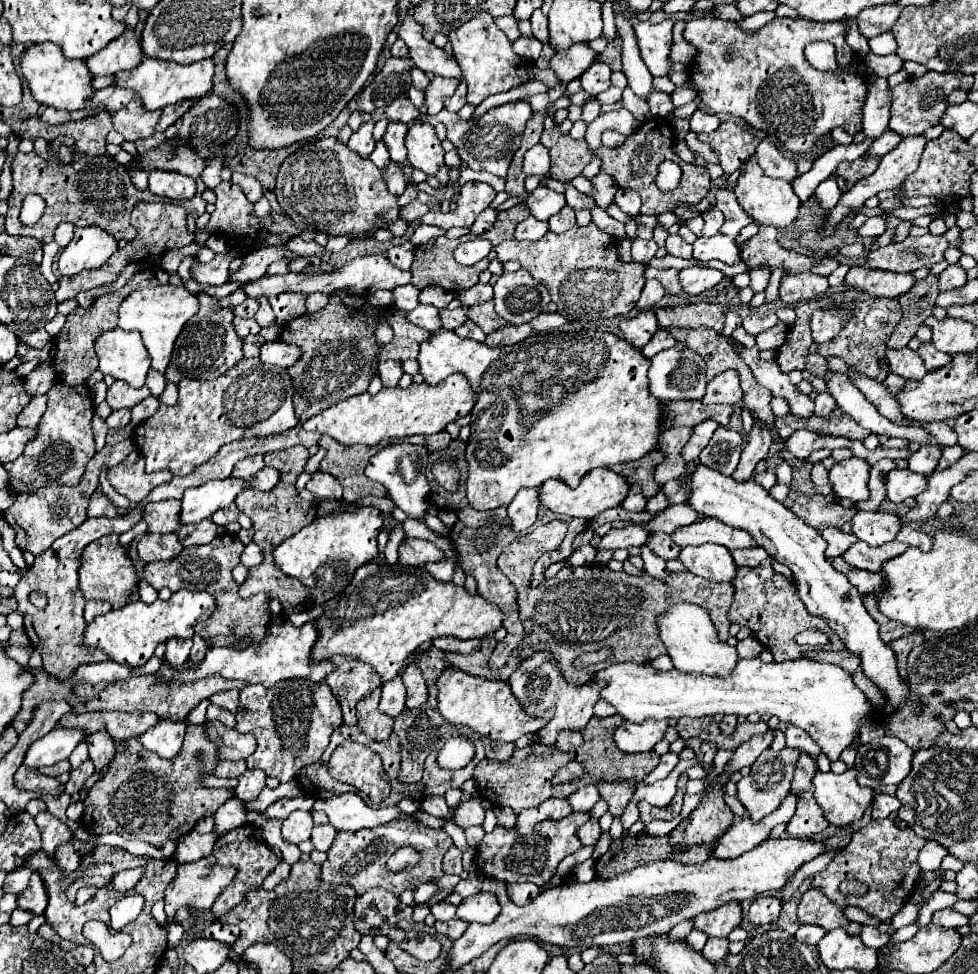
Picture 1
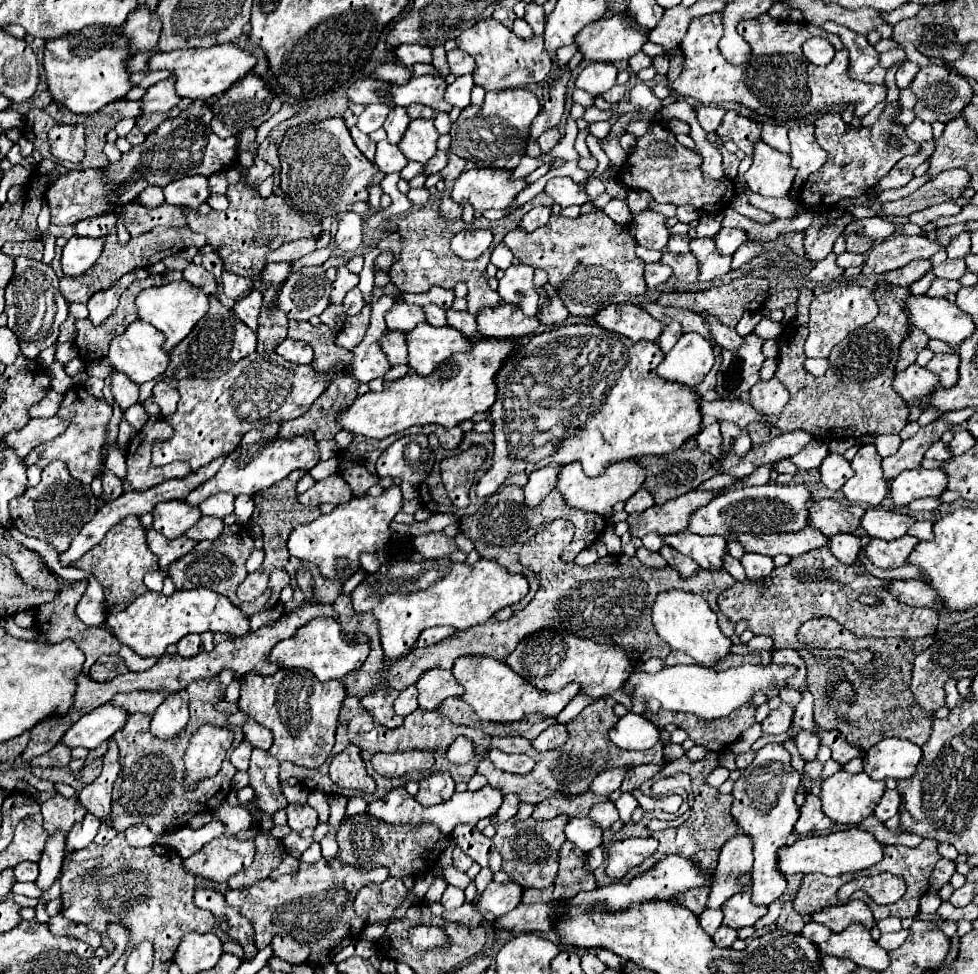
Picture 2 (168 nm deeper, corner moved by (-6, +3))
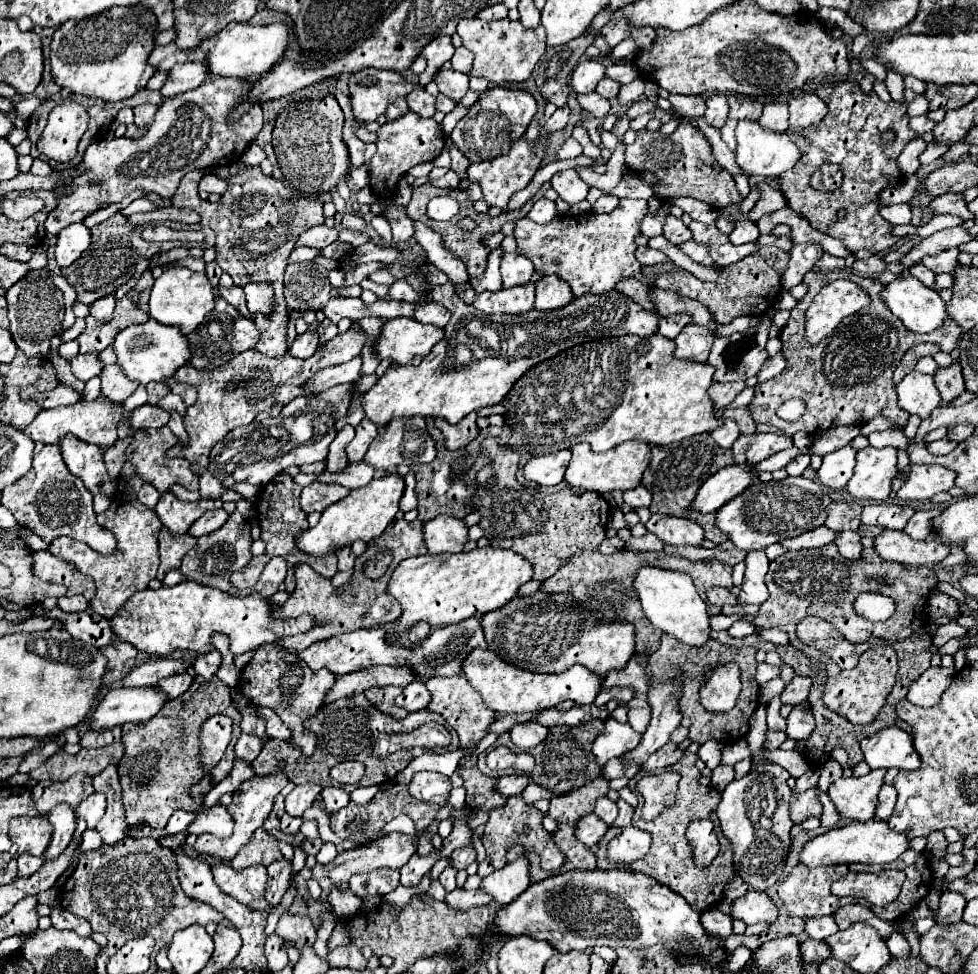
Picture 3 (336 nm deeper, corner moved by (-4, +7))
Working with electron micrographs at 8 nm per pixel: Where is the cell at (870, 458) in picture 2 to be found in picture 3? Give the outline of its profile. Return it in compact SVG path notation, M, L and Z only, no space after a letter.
M866 446L864 450L858 450L854 476L846 488L852 498L886 500L898 472L896 448Z

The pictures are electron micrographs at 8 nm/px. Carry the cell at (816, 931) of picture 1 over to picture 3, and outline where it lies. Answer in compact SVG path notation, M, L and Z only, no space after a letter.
M822 916L822 918L808 918L806 920L806 934L810 938L816 938L816 940L824 940L832 934L838 932L838 926L834 922L832 916Z

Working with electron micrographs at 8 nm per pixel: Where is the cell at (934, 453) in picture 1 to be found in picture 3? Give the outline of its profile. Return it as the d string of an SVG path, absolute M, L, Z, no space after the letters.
M946 436L946 438L942 438L942 440L936 440L936 442L928 444L926 448L928 448L928 452L932 452L932 454L950 454L956 446L958 446L958 442L950 440L950 438Z

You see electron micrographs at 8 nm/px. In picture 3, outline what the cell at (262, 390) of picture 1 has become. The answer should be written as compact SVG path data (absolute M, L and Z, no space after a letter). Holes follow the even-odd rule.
M354 324L338 334L336 338L328 340L326 344L322 344L314 356L300 360L294 358L292 354L284 354L280 358L268 358L264 354L258 354L256 350L246 350L242 354L238 354L236 358L232 358L230 362L226 362L224 366L212 370L212 372L204 372L204 370L196 370L194 366L182 366L176 372L176 380L178 382L186 382L198 388L198 400L194 406L188 408L184 426L190 434L190 444L186 448L174 446L168 450L170 456L180 456L186 458L192 464L192 472L198 476L206 470L208 466L208 454L212 450L212 446L216 442L220 442L224 438L224 434L228 434L232 428L236 426L244 426L250 424L258 412L264 412L268 408L272 408L274 404L286 404L290 400L294 400L296 396L304 396L302 392L302 384L308 382L318 370L328 368L328 366L338 366L344 362L350 362L350 358L360 356L362 348L366 344L366 332L362 328L356 328ZM238 378L238 386L234 392L226 392L226 384L230 380Z

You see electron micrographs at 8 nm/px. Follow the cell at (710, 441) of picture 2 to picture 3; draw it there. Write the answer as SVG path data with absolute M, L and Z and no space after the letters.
M724 420L724 426L716 428L712 432L712 438L722 446L722 448L732 448L732 444L736 442L736 438L740 436L738 424L734 420Z

